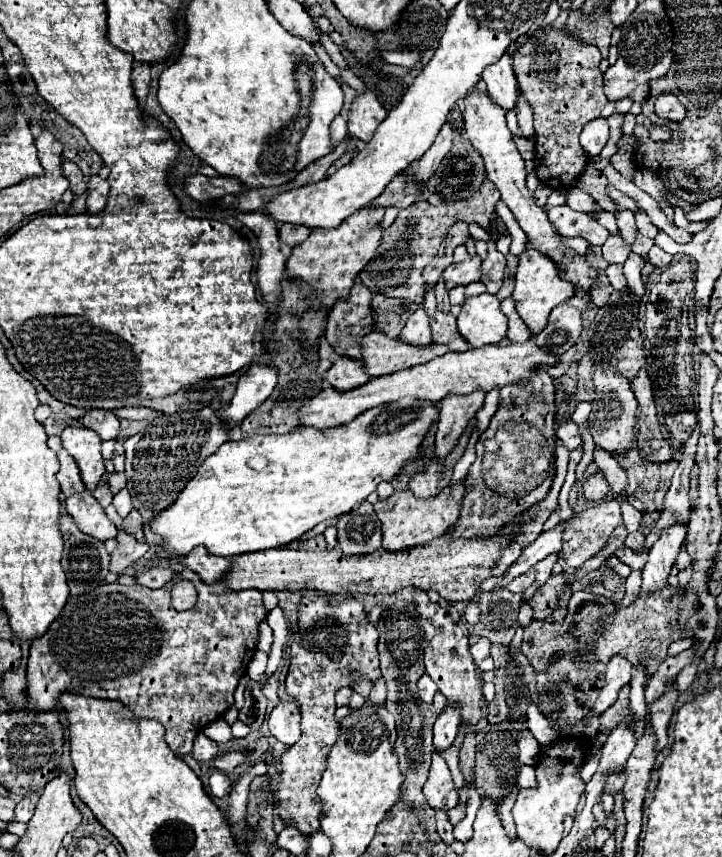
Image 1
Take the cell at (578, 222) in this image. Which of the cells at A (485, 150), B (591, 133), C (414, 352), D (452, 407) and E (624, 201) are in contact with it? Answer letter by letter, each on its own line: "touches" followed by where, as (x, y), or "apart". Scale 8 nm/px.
A: touches (552, 223)
B: apart
C: apart
D: apart
E: apart

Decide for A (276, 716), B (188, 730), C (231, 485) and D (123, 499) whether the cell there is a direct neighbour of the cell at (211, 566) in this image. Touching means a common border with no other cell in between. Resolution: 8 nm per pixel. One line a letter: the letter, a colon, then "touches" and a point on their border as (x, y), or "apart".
A: apart
B: touches (200, 577)
C: touches (208, 551)
D: apart

